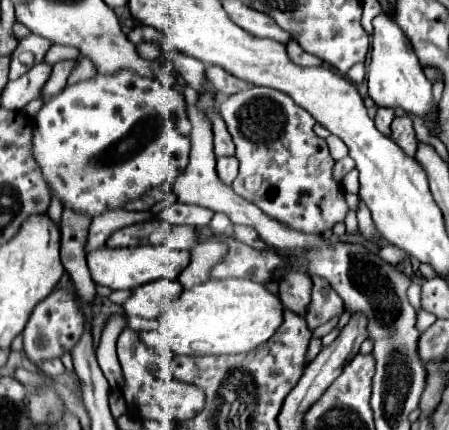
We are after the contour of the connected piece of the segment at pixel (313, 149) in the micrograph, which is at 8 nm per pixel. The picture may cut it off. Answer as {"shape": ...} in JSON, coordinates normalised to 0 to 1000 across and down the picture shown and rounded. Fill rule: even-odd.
{"shape":[[[561,200],[499,228],[490,270],[517,312],[535,377],[535,405],[517,423],[526,451],[668,540],[726,540],[766,512],[775,493],[766,437],[739,419],[744,372],[726,326],[699,312],[704,279],[641,219]]]}

